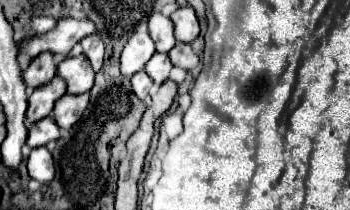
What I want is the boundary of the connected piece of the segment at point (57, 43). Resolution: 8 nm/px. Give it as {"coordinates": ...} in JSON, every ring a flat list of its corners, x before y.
{"coordinates":[[61,18,57,20,57,26,53,30,49,30,43,36,35,36,31,40,27,40,23,46,27,50,29,56,39,56,41,52,51,52,51,54,63,54,67,56,71,52,71,48,83,40,85,36,93,34,97,28,91,20,83,18]]}

